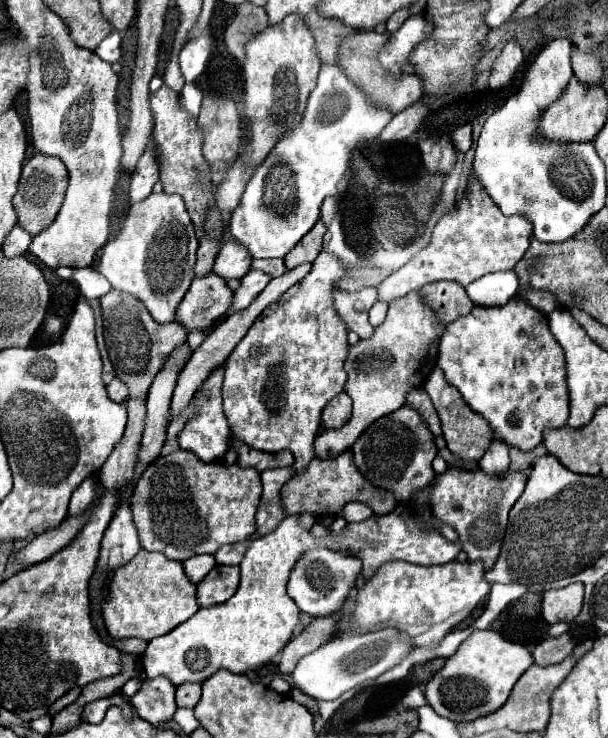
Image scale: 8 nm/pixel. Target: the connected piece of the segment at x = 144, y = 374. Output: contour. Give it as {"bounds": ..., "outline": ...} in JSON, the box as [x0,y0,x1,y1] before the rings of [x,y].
{"bounds":[101,290,187,400],"outline":[[[111,290],[107,296],[103,296],[101,306],[103,306],[103,318],[105,318],[105,342],[107,342],[109,358],[115,366],[117,378],[127,384],[129,398],[145,400],[149,386],[153,384],[161,366],[167,362],[169,354],[175,348],[179,348],[183,342],[187,342],[187,332],[177,322],[157,324],[139,300],[119,290]]]}

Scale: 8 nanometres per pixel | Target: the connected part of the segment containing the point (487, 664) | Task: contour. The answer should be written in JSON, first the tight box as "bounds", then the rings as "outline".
{"bounds":[425,630,535,722],"outline":[[[495,630],[473,632],[445,662],[445,666],[429,680],[425,696],[439,716],[445,716],[453,722],[473,722],[499,710],[507,702],[519,676],[533,664],[535,660],[529,648],[505,640]]]}

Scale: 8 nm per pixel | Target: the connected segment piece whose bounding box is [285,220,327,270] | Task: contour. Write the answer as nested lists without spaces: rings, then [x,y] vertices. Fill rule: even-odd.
[[[319,220],[311,232],[305,234],[305,240],[301,240],[301,244],[297,244],[297,248],[293,248],[293,252],[289,252],[289,256],[285,256],[285,266],[291,270],[303,262],[313,262],[317,258],[317,254],[321,252],[321,240],[323,234],[327,232],[323,220]]]

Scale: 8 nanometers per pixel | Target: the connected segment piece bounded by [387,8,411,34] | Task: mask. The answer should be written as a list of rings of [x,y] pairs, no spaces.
[[[401,8],[401,10],[397,10],[397,12],[387,20],[387,32],[389,32],[389,34],[397,32],[397,30],[401,28],[401,24],[403,24],[409,16],[411,16],[409,8]]]

